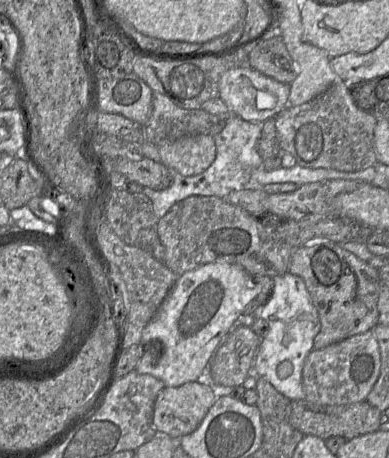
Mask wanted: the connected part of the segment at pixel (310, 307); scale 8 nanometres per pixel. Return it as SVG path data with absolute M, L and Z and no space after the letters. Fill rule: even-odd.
M286 272L272 278L272 294L260 311L260 316L268 323L269 328L267 334L261 338L256 353L254 374L267 380L290 400L303 400L303 367L308 354L313 350L314 338L321 327L319 314L301 277ZM283 361L290 362L293 367L291 375L285 379L279 378L276 372Z

